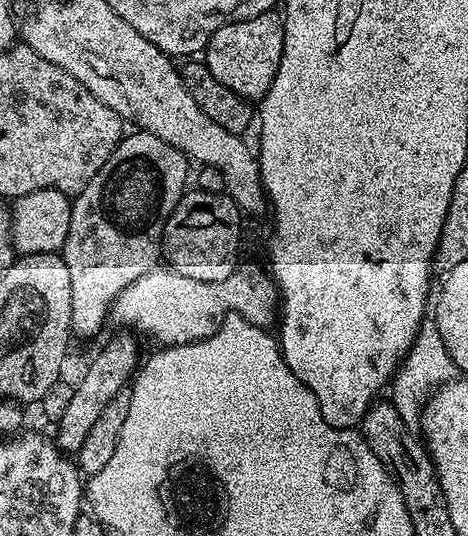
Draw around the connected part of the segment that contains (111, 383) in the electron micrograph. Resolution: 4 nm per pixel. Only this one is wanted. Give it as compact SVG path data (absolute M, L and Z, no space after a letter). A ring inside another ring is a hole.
M130 333L118 334L122 335L108 340L102 352L87 365L82 380L73 384L72 402L68 404L64 417L56 420L56 446L63 453L76 453L80 445L84 445L84 437L88 437L92 424L98 420L100 413L104 413L104 405L108 405L108 401L112 401L112 397L116 397L116 393L120 393L120 389L133 380L140 366L137 343L139 340Z

